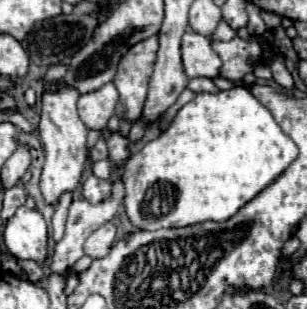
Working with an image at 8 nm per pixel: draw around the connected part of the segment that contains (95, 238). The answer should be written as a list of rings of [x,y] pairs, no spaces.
[[[111,222],[103,224],[85,240],[85,254],[91,258],[103,258],[115,242],[115,226]]]

